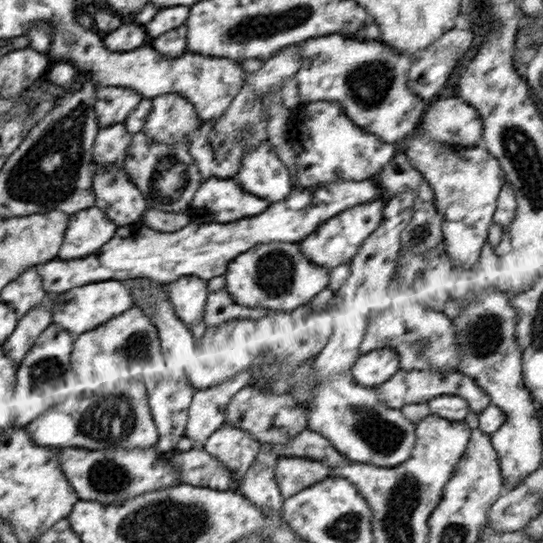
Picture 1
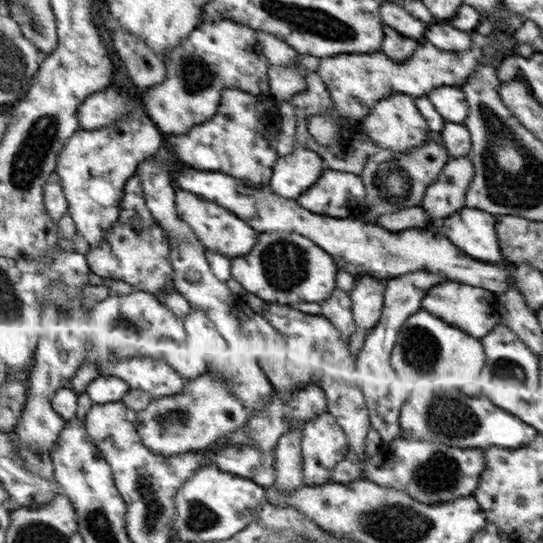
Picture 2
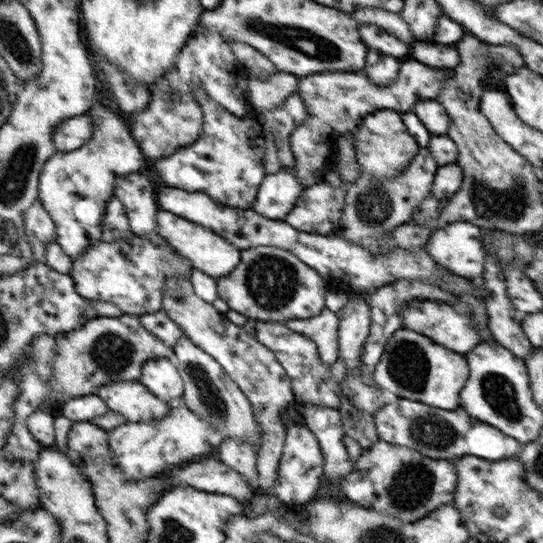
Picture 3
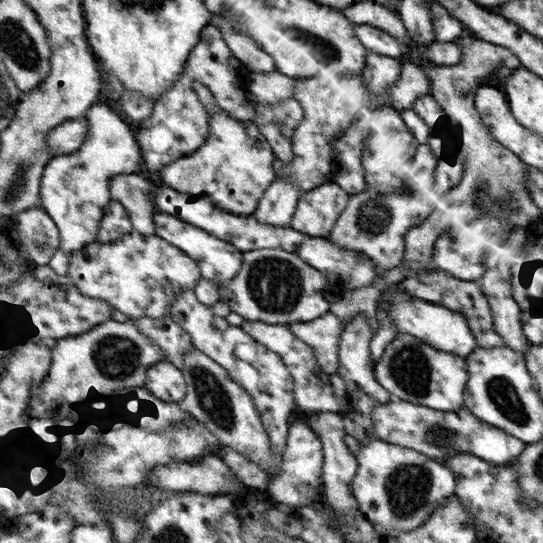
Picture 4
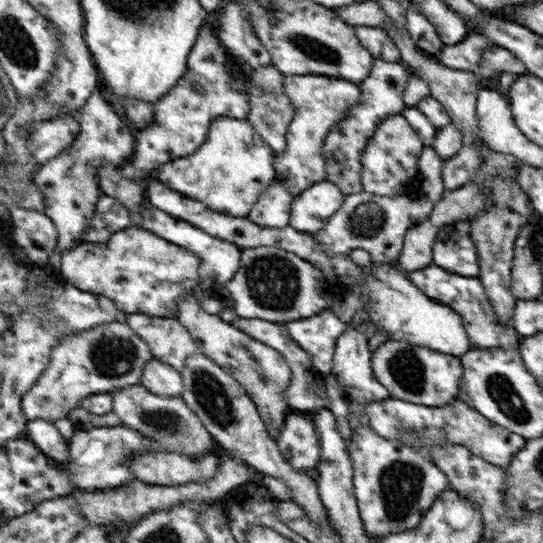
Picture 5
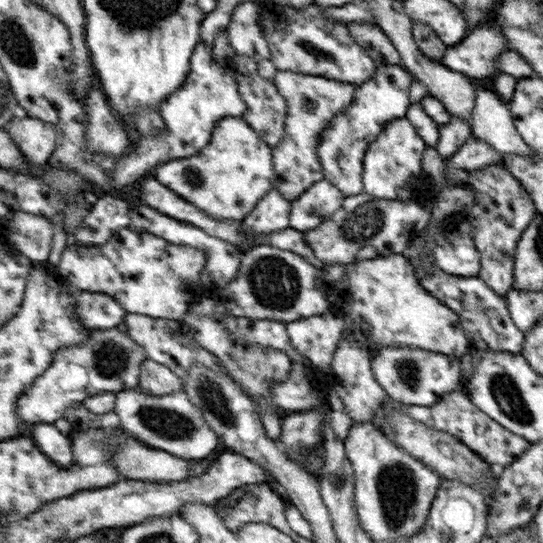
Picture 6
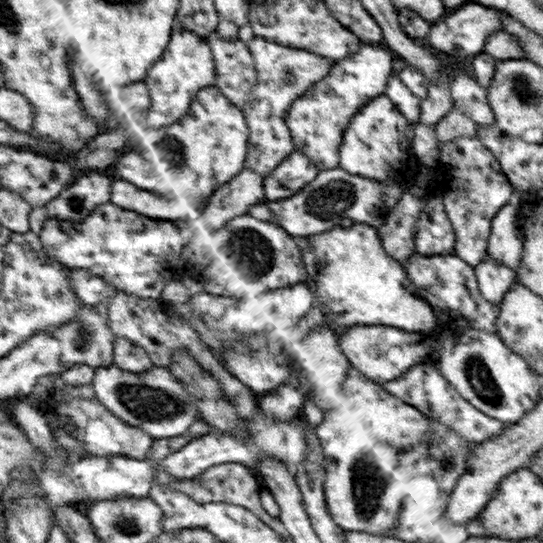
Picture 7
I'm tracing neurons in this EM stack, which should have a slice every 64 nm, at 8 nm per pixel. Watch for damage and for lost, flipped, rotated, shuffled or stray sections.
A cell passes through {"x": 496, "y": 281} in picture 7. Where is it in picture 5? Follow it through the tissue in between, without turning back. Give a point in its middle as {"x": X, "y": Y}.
{"x": 531, "y": 318}

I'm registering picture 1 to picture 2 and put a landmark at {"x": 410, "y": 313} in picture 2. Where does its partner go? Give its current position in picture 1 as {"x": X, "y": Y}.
{"x": 147, "y": 315}

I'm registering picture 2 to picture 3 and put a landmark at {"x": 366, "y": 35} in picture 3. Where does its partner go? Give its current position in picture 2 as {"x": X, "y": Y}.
{"x": 385, "y": 19}

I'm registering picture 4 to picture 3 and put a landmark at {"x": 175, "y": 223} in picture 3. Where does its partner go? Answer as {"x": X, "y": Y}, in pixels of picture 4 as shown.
{"x": 178, "y": 226}

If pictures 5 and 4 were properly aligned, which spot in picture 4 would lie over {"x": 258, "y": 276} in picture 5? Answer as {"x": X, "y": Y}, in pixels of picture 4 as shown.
{"x": 261, "y": 279}

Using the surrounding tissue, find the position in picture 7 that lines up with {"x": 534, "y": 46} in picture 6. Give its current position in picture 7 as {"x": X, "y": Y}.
{"x": 515, "y": 26}

